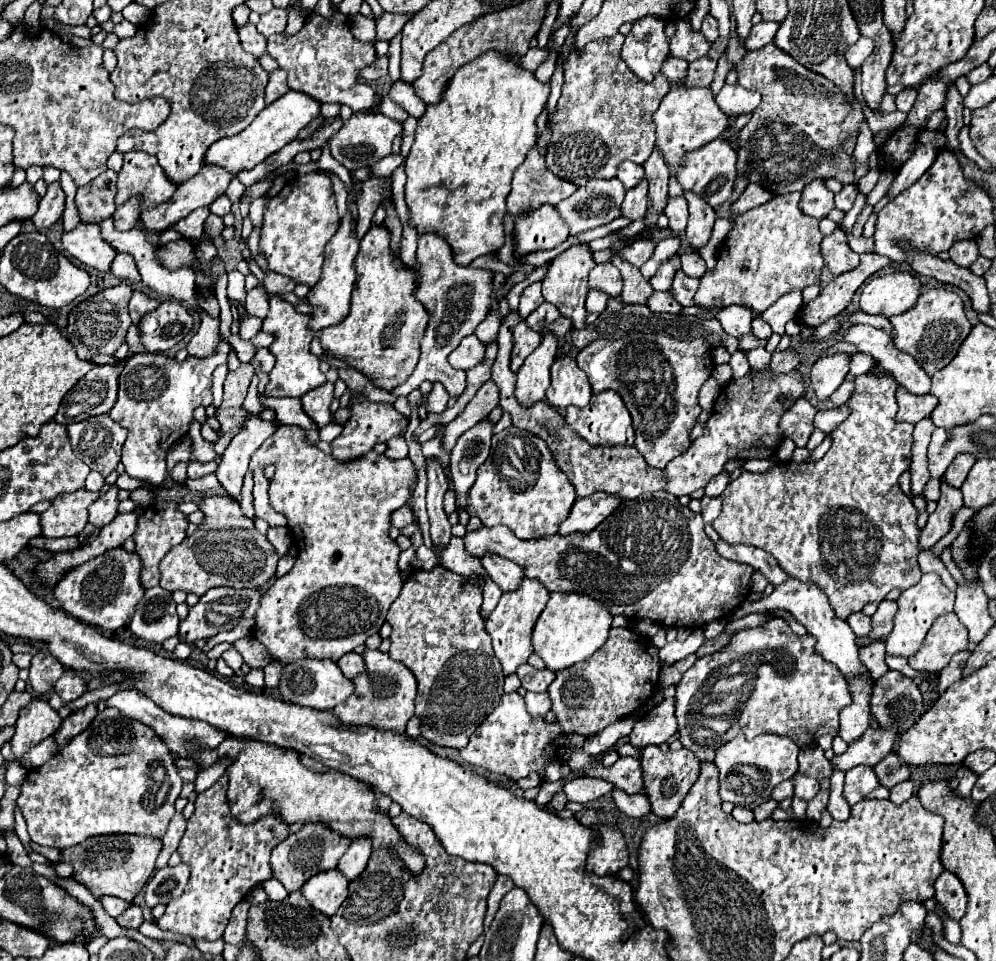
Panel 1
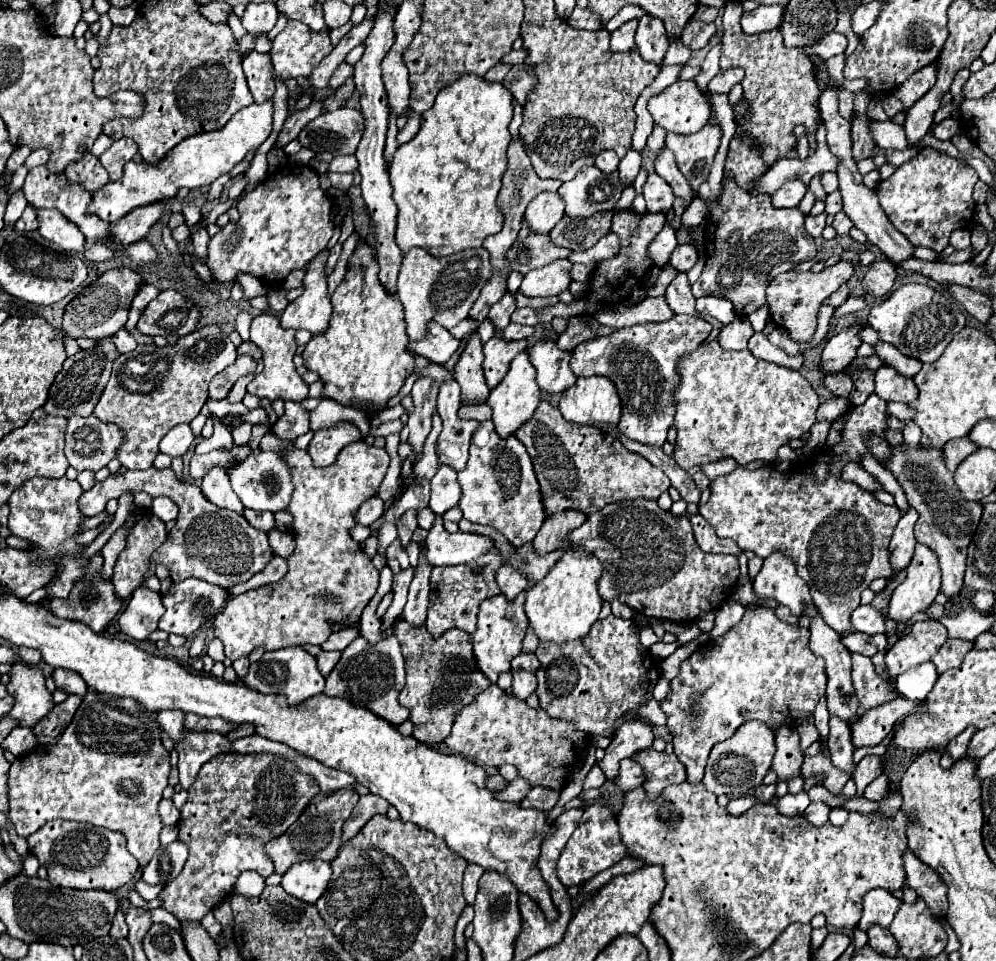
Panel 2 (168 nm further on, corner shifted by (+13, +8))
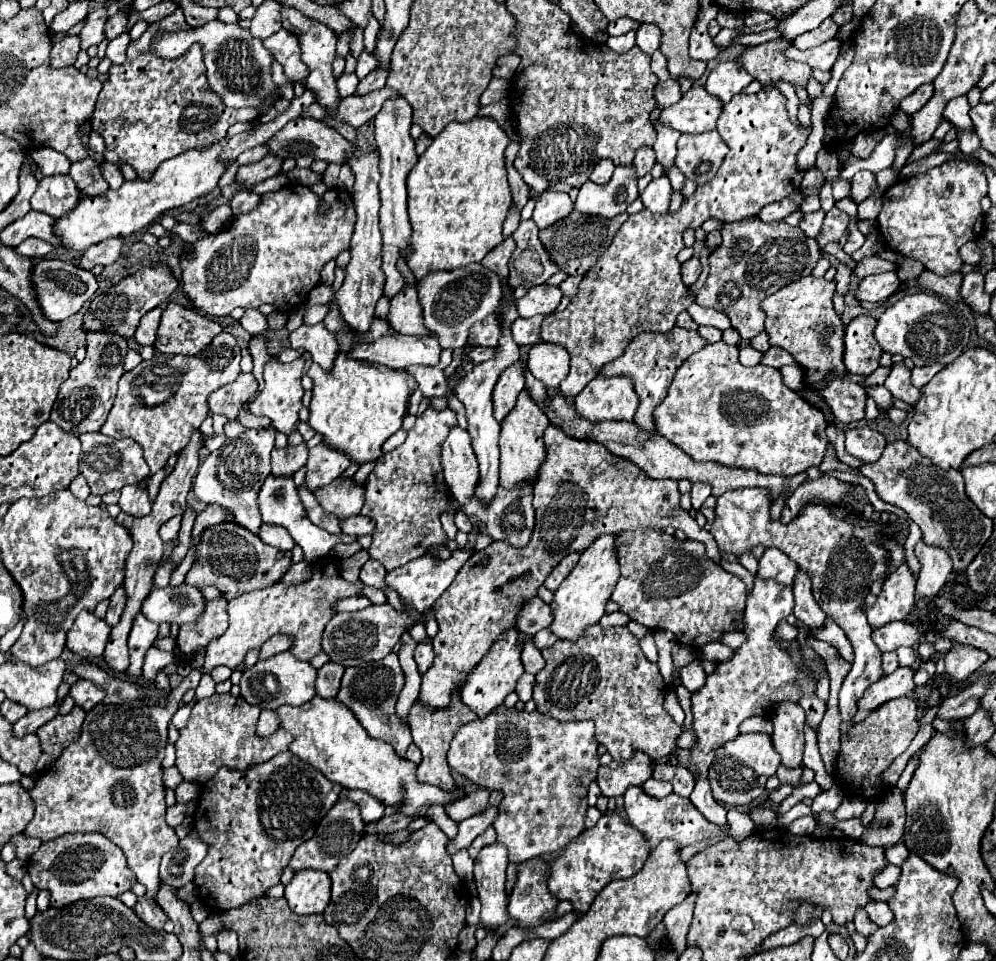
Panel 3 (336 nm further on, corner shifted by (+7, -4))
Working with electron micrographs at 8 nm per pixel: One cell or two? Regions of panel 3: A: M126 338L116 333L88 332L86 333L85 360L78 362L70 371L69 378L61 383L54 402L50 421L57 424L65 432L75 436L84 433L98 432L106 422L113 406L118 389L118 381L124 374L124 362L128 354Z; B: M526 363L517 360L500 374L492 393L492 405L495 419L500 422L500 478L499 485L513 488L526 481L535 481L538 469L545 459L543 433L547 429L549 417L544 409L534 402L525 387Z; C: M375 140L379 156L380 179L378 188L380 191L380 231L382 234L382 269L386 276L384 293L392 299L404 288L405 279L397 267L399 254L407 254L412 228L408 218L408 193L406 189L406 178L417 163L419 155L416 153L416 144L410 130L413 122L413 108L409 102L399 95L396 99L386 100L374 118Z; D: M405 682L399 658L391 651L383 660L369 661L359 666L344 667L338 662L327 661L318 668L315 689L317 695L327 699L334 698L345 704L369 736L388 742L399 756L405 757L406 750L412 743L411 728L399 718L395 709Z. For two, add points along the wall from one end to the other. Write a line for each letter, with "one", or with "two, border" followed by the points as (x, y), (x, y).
A: one
B: two, border (524, 386), (516, 396), (513, 407), (500, 423)
C: one
D: two, border (345, 667), (338, 690), (334, 696), (335, 698)

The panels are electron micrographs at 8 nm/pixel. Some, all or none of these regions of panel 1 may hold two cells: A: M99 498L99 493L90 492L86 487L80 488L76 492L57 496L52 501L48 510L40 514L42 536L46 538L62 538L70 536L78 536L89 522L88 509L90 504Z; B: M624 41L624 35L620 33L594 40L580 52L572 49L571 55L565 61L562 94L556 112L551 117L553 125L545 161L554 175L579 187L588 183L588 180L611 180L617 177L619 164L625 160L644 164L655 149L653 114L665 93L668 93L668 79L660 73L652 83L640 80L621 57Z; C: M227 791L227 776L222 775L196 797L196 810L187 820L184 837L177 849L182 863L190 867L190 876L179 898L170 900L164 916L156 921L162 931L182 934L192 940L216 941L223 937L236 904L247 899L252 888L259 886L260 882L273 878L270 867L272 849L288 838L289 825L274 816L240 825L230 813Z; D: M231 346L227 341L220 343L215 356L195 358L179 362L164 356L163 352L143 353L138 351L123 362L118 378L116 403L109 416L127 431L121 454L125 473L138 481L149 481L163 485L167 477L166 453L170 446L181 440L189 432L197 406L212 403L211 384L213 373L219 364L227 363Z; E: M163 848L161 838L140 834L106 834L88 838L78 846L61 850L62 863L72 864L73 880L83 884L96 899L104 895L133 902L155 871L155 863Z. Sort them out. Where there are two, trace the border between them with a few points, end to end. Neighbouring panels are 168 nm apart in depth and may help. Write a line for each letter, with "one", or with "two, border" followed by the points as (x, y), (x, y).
A: one
B: one
C: one
D: one
E: one

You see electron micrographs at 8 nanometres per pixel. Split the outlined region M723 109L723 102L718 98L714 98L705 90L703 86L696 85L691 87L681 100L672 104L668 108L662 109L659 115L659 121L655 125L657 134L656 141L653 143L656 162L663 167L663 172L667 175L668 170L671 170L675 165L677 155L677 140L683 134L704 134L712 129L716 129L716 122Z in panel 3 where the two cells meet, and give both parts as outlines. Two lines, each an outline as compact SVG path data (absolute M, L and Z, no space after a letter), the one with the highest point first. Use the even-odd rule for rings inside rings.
M703 86L691 87L681 100L662 109L658 123L683 134L704 134L716 129L723 102L714 98Z
M661 123L655 125L655 130L657 138L656 141L654 141L652 148L655 151L656 162L663 167L663 172L667 175L668 170L671 170L673 166L676 166L676 145L677 140L681 137L681 133L676 132L676 130Z

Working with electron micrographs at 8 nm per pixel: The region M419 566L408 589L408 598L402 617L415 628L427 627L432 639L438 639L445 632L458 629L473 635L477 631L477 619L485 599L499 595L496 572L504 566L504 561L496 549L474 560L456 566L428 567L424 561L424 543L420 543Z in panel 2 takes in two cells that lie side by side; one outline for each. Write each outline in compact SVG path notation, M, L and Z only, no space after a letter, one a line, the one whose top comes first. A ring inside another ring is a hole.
M424 543L418 546L420 548L419 566L409 586L408 598L402 612L405 621L415 628L421 628L427 620L428 593L430 593L428 581L432 572L432 567L428 567L424 561Z
M496 549L474 560L456 566L434 566L428 585L428 612L425 627L432 639L438 639L445 632L458 629L473 635L477 631L477 619L485 599L499 595L500 589L496 581L496 572L504 566L504 561Z

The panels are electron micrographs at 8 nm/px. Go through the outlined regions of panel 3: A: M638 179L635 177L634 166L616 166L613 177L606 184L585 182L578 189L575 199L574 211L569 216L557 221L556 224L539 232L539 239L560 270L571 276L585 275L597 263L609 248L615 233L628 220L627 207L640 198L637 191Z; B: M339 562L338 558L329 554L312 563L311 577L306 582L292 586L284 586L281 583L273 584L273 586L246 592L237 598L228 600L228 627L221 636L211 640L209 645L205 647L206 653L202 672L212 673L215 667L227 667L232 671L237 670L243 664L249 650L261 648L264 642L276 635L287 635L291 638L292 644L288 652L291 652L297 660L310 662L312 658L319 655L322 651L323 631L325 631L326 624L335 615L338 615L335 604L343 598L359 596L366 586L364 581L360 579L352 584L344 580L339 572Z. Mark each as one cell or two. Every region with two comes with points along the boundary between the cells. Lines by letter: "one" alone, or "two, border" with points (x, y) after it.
A: two, border (574, 211), (579, 211), (587, 216), (596, 215), (607, 218), (625, 211)
B: one

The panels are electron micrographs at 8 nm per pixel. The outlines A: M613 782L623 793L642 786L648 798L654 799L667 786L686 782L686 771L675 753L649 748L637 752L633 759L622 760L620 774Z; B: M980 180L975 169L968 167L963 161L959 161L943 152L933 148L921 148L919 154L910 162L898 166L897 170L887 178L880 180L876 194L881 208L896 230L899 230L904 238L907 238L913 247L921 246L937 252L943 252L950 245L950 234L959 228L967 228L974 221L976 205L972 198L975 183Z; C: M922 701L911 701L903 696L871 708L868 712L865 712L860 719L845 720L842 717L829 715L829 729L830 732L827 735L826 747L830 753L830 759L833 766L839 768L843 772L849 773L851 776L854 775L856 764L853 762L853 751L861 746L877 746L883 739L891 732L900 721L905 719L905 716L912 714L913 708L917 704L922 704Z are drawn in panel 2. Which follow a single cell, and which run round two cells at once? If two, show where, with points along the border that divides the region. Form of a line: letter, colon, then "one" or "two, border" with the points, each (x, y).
A: two, border (631, 759), (634, 759), (645, 772), (646, 779), (642, 785)
B: one
C: two, border (852, 719), (851, 740), (856, 746)

